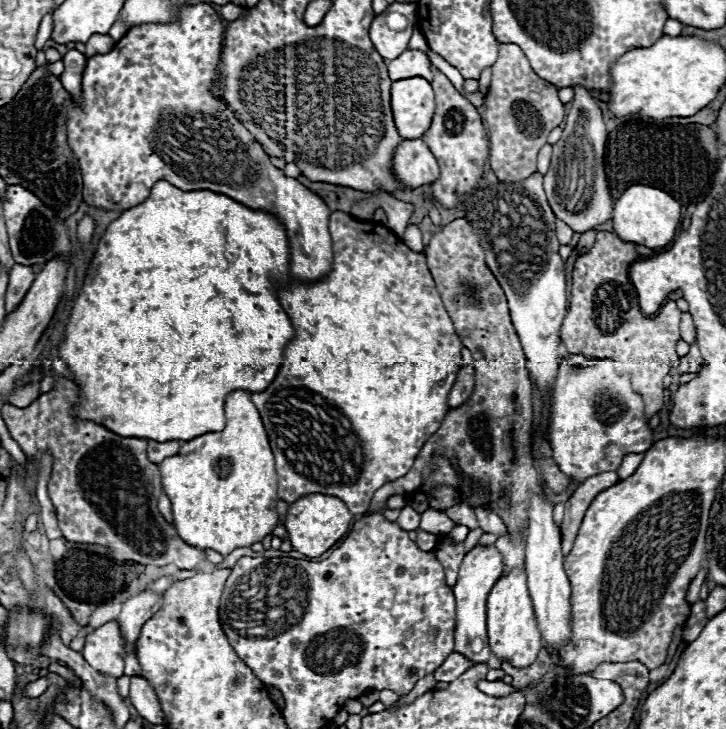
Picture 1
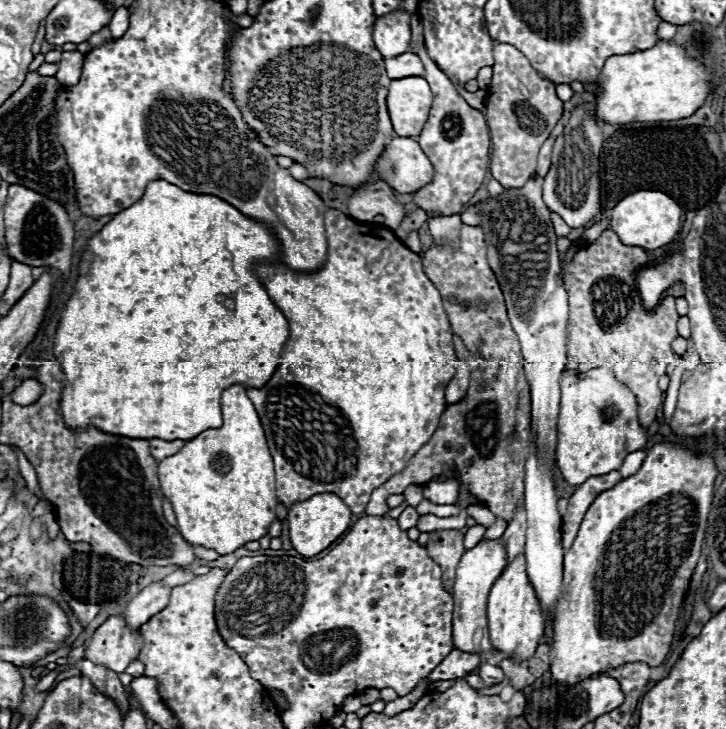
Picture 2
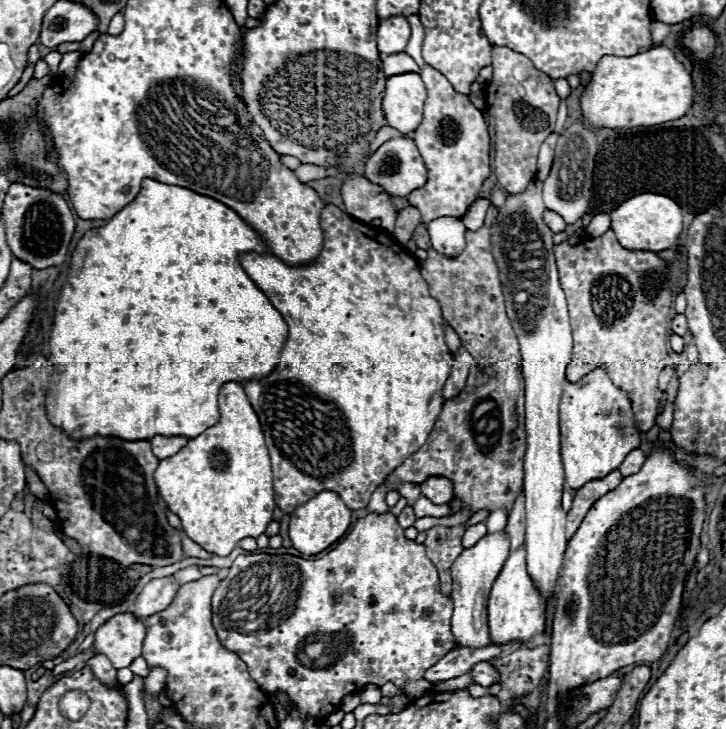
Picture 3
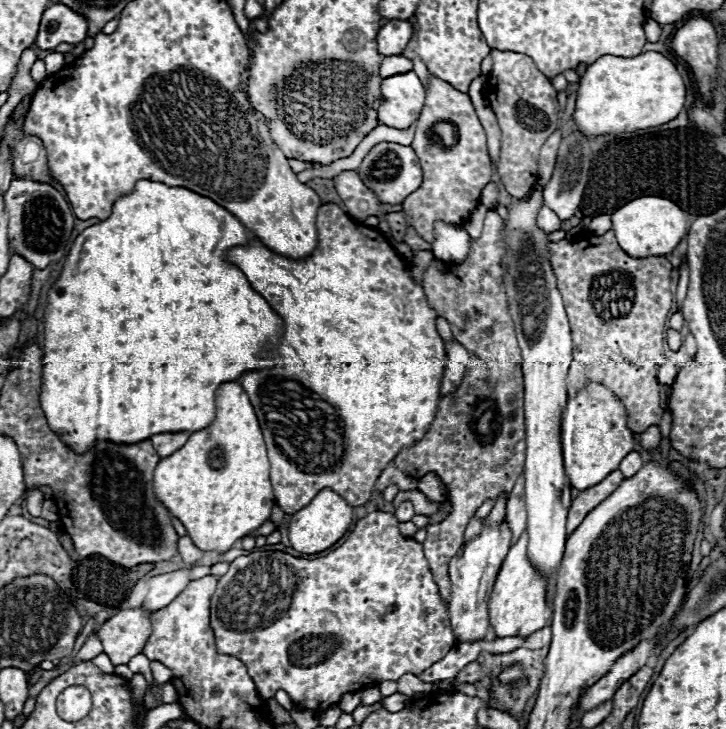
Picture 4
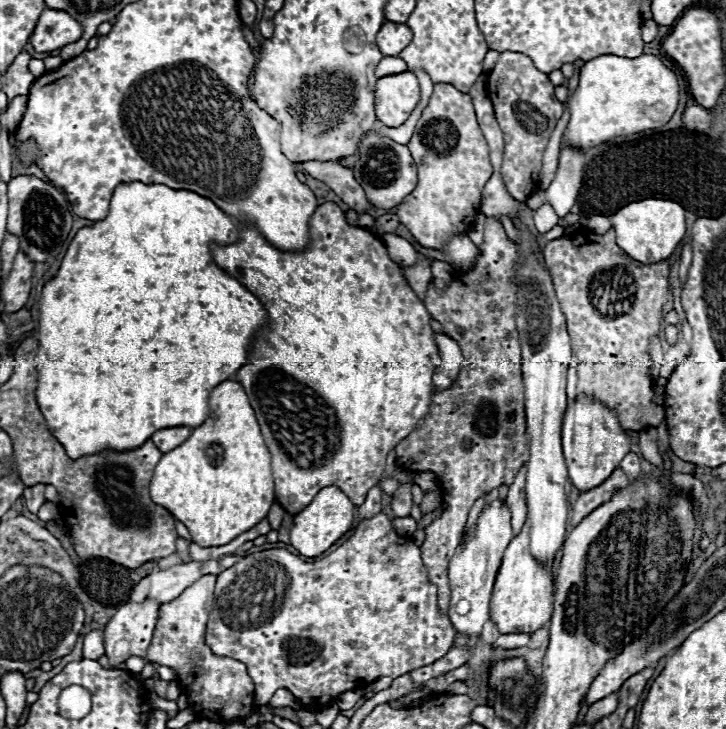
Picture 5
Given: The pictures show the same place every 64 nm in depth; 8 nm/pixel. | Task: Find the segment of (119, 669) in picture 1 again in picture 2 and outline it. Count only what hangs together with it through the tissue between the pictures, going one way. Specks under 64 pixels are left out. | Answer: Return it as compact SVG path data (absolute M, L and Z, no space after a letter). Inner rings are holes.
M112 616L92 634L84 658L122 674L130 660L138 658L140 642L140 630L132 632L122 616Z

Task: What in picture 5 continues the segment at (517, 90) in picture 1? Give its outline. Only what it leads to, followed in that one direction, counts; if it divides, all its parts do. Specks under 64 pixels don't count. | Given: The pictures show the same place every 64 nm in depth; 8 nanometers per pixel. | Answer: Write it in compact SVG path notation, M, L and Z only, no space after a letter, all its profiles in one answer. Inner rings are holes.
M502 52L498 56L498 62L488 76L488 96L504 132L504 160L500 168L502 180L512 198L524 202L538 186L542 152L564 112L564 104L556 100L554 84L550 78L536 70L534 62L520 52Z

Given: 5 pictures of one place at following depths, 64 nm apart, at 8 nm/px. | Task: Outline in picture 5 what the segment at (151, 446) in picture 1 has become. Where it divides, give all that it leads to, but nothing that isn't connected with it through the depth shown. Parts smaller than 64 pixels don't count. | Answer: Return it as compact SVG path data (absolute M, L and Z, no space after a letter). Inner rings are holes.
M164 428L164 430L158 430L152 434L152 442L156 444L156 448L166 454L170 450L174 450L176 446L184 444L190 436L192 428Z

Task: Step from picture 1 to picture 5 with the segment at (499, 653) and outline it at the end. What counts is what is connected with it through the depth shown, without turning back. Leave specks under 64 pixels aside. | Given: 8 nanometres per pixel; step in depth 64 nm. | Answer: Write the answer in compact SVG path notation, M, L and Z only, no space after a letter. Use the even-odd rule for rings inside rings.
M526 522L524 530L516 538L512 538L496 576L496 584L490 600L490 620L498 626L500 634L532 634L544 624L548 624L552 616L552 600L554 600L552 566L538 564L530 556L528 528L530 522Z

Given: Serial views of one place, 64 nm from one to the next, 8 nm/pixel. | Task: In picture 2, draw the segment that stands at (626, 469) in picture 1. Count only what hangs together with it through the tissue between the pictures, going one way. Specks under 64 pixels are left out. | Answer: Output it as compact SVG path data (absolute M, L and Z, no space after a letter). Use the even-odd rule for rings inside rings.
M638 450L638 452L630 452L628 456L626 456L626 460L624 460L624 464L620 466L620 476L622 478L628 478L628 476L632 476L632 474L636 474L636 470L640 470L640 466L642 466L642 462L644 462L644 458L646 458L646 452L644 450Z

